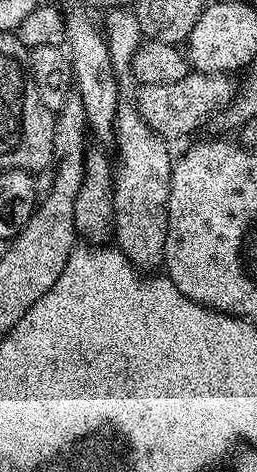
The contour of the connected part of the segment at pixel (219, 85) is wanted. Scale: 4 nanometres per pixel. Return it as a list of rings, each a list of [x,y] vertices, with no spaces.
[[[192,71],[182,77],[182,81],[146,83],[139,88],[140,92],[137,93],[136,99],[134,98],[134,105],[142,121],[146,121],[146,125],[150,125],[154,133],[161,135],[165,141],[173,141],[172,139],[180,139],[183,135],[198,130],[215,111],[233,106],[238,87],[234,79],[232,83],[232,79],[231,74],[203,75],[201,71]]]

